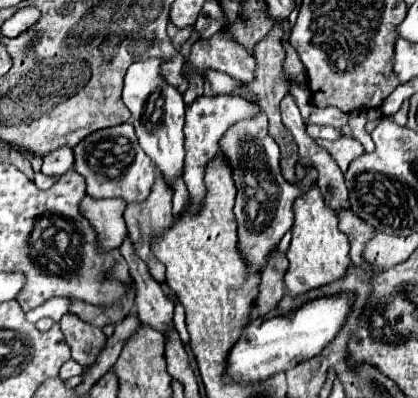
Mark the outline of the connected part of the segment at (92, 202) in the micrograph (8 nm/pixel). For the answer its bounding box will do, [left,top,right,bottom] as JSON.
[81,195,127,249]

